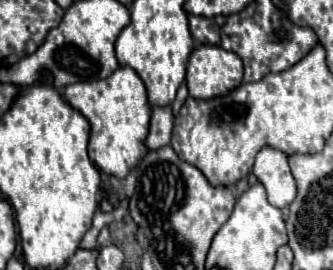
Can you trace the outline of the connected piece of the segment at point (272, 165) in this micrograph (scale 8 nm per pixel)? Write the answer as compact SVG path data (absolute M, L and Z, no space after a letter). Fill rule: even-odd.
M262 148L256 154L252 174L266 188L268 202L276 208L286 208L296 198L296 182L288 168L288 158L284 152L274 148Z

